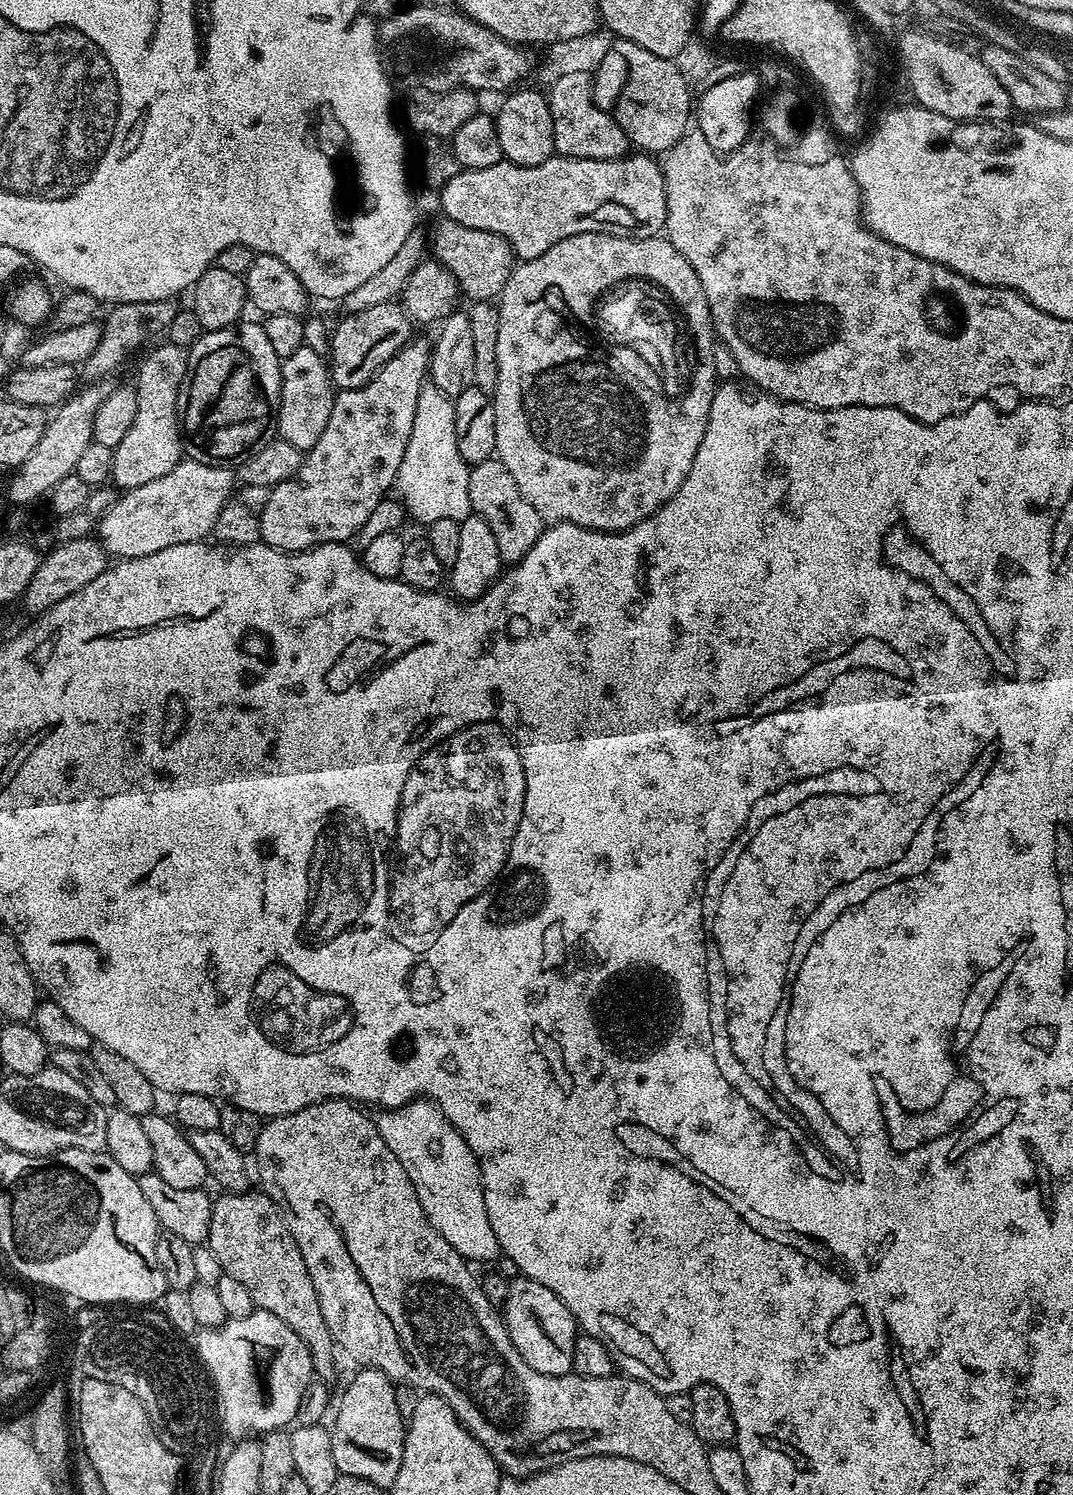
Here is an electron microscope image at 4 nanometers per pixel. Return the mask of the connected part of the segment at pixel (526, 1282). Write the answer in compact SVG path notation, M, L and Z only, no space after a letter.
M523 1274L513 1275L513 1280L506 1284L508 1293L502 1305L502 1319L510 1342L514 1342L514 1350L522 1354L522 1362L538 1374L547 1376L566 1376L572 1372L574 1358L574 1342L578 1335L578 1325L572 1312L554 1294L554 1290L546 1290L542 1282L534 1282L534 1278Z

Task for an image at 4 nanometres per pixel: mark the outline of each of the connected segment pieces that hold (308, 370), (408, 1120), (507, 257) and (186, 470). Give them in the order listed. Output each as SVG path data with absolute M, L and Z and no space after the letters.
M311 346L294 350L290 358L280 366L280 409L276 415L279 439L290 442L290 446L299 452L307 453L322 438L326 422L330 422L330 410L334 410L336 392L332 382L332 373L328 370L328 361L319 356Z
M427 1098L412 1100L401 1108L389 1108L375 1117L378 1130L382 1134L382 1142L394 1150L394 1158L402 1162L402 1170L406 1170L406 1178L414 1186L414 1194L418 1194L418 1202L422 1202L422 1210L426 1210L426 1218L454 1250L469 1262L475 1260L492 1260L501 1255L500 1243L494 1234L494 1226L490 1226L490 1218L486 1214L484 1201L484 1183L480 1180L480 1163L470 1150L466 1138L442 1114L442 1110Z
M443 217L430 230L430 250L433 259L446 266L460 286L461 293L469 301L492 300L499 297L516 264L512 247L501 235L492 231L474 230Z
M181 459L170 474L162 474L154 482L146 482L146 486L129 488L117 495L114 506L100 519L98 539L109 554L120 560L158 554L166 546L207 541L212 536L218 510L233 499L237 484L232 468Z

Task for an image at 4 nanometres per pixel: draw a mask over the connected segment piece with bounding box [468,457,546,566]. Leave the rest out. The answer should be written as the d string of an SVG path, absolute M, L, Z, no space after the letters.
M492 457L486 462L473 465L468 473L468 493L473 513L490 526L494 534L494 542L498 542L498 554L505 565L518 563L538 542L538 538L546 527L546 521L540 517L538 510L522 498L522 490L518 490L518 482L514 482L504 463Z

